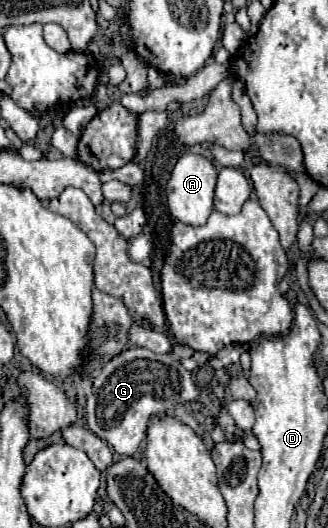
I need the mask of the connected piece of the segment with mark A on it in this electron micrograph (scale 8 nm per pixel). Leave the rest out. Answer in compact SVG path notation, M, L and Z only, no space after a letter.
M195 153L181 155L167 181L167 207L171 215L177 221L187 223L187 225L203 225L207 221L207 215L211 215L213 211L215 181L217 181L217 169L213 161Z

